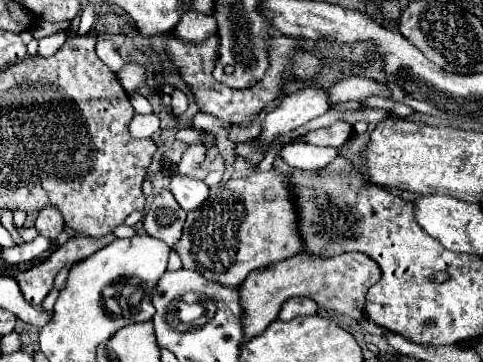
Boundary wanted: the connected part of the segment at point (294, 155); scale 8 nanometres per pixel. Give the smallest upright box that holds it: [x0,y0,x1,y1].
[278,143,338,169]

